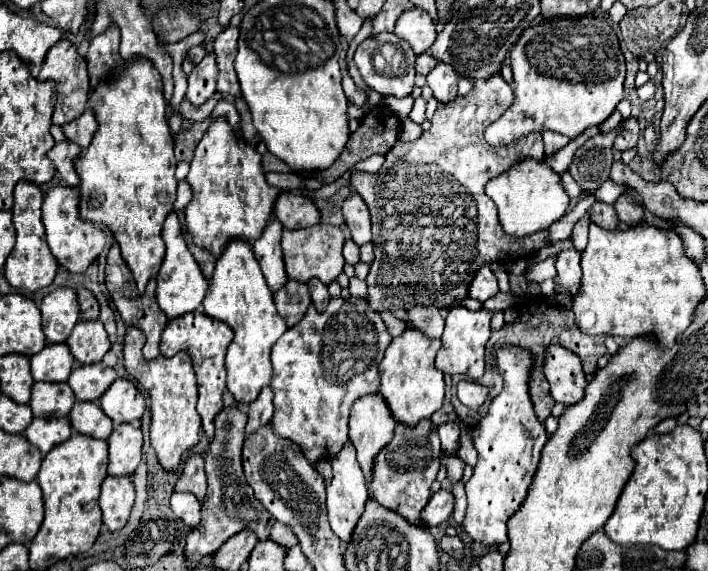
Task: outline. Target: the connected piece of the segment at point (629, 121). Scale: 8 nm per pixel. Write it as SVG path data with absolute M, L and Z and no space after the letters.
M634 116L626 118L624 120L624 130L616 136L614 140L614 148L618 150L628 150L628 148L634 148L636 146L636 140L640 136L640 128L638 128L638 122Z

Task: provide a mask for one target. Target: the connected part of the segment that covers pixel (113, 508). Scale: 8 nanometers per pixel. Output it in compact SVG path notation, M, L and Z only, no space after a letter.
M106 476L102 482L100 492L100 508L102 508L102 520L108 526L108 530L116 532L120 530L132 512L134 504L134 484L130 478L114 478Z

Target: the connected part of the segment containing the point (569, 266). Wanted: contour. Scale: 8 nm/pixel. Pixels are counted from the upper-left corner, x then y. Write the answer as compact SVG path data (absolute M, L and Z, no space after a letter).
M574 246L558 252L556 270L558 270L558 290L566 290L574 296L580 284L580 252Z

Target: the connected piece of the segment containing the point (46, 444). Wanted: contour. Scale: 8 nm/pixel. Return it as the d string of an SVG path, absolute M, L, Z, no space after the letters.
M34 418L24 430L24 436L36 444L42 454L48 454L72 436L72 424L68 418Z

